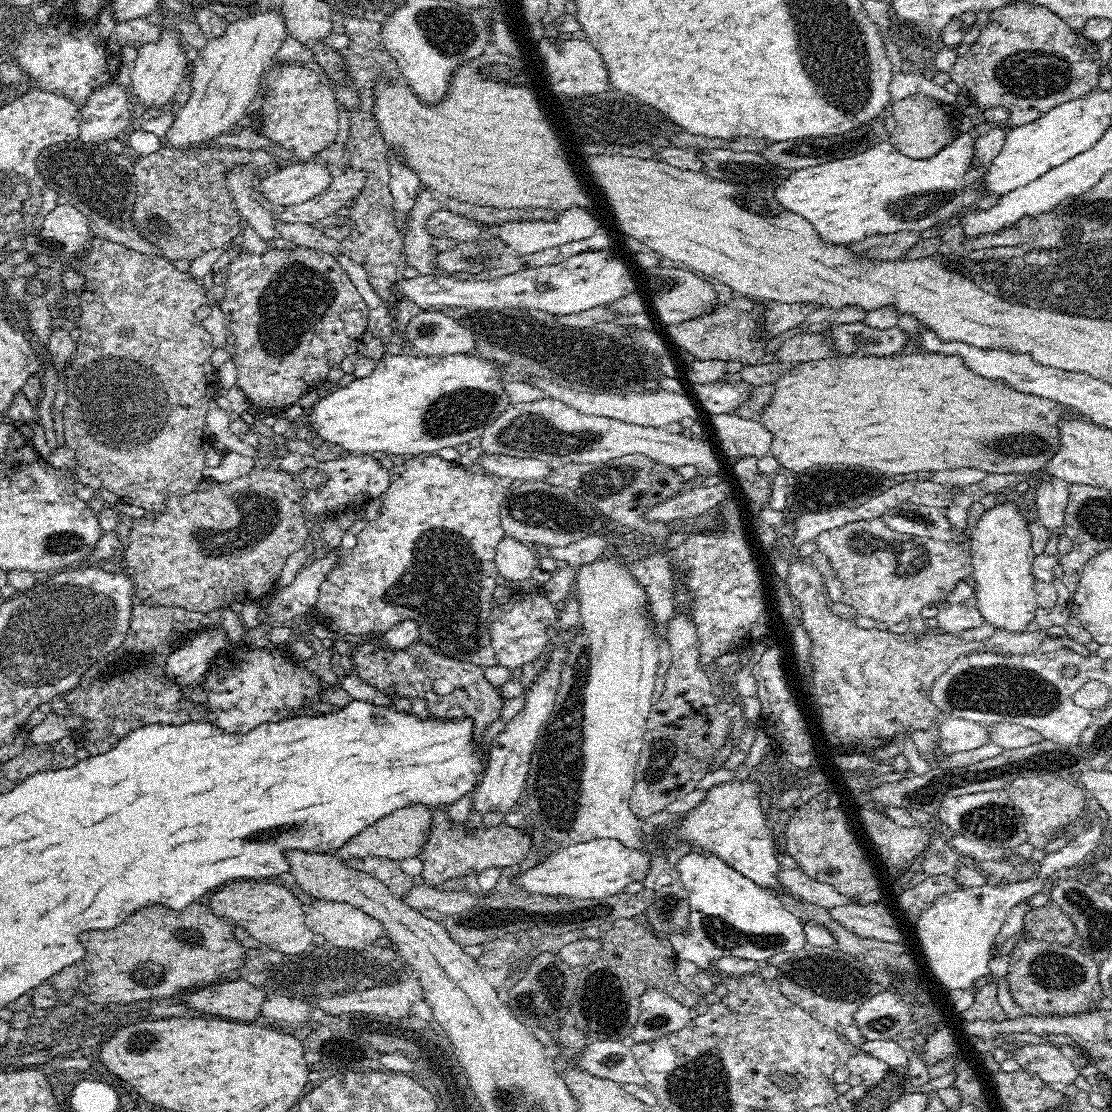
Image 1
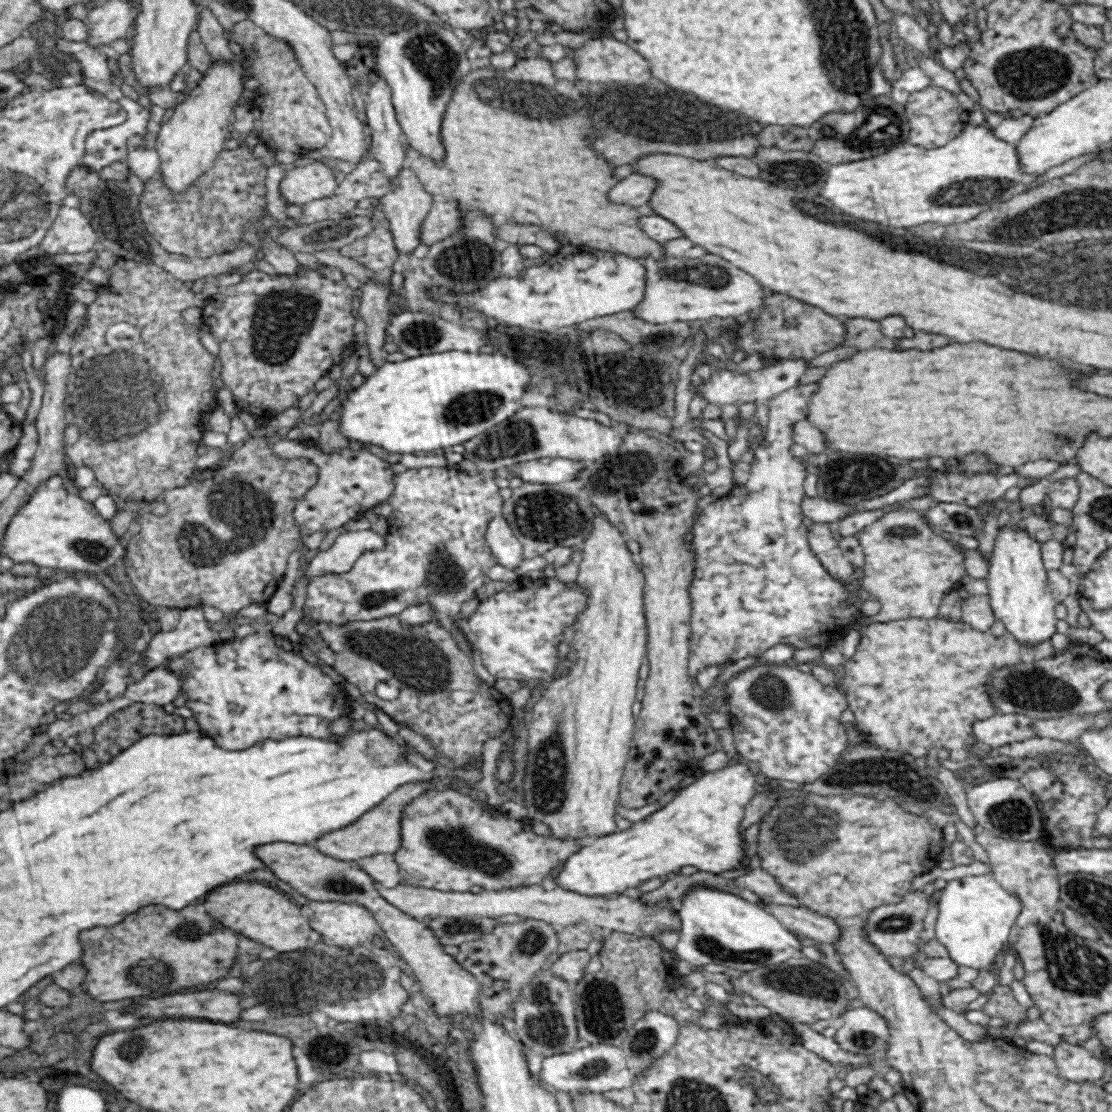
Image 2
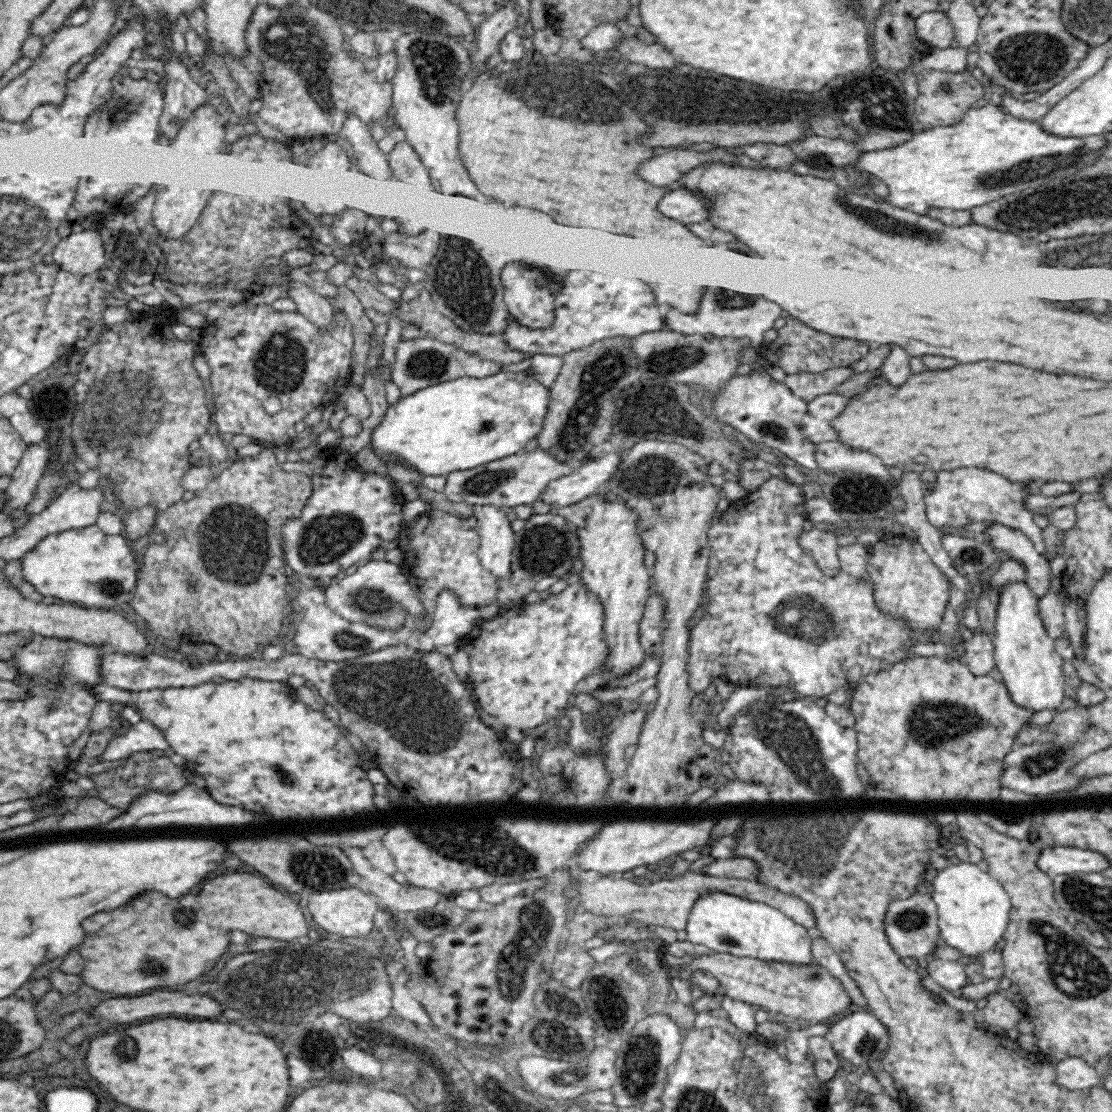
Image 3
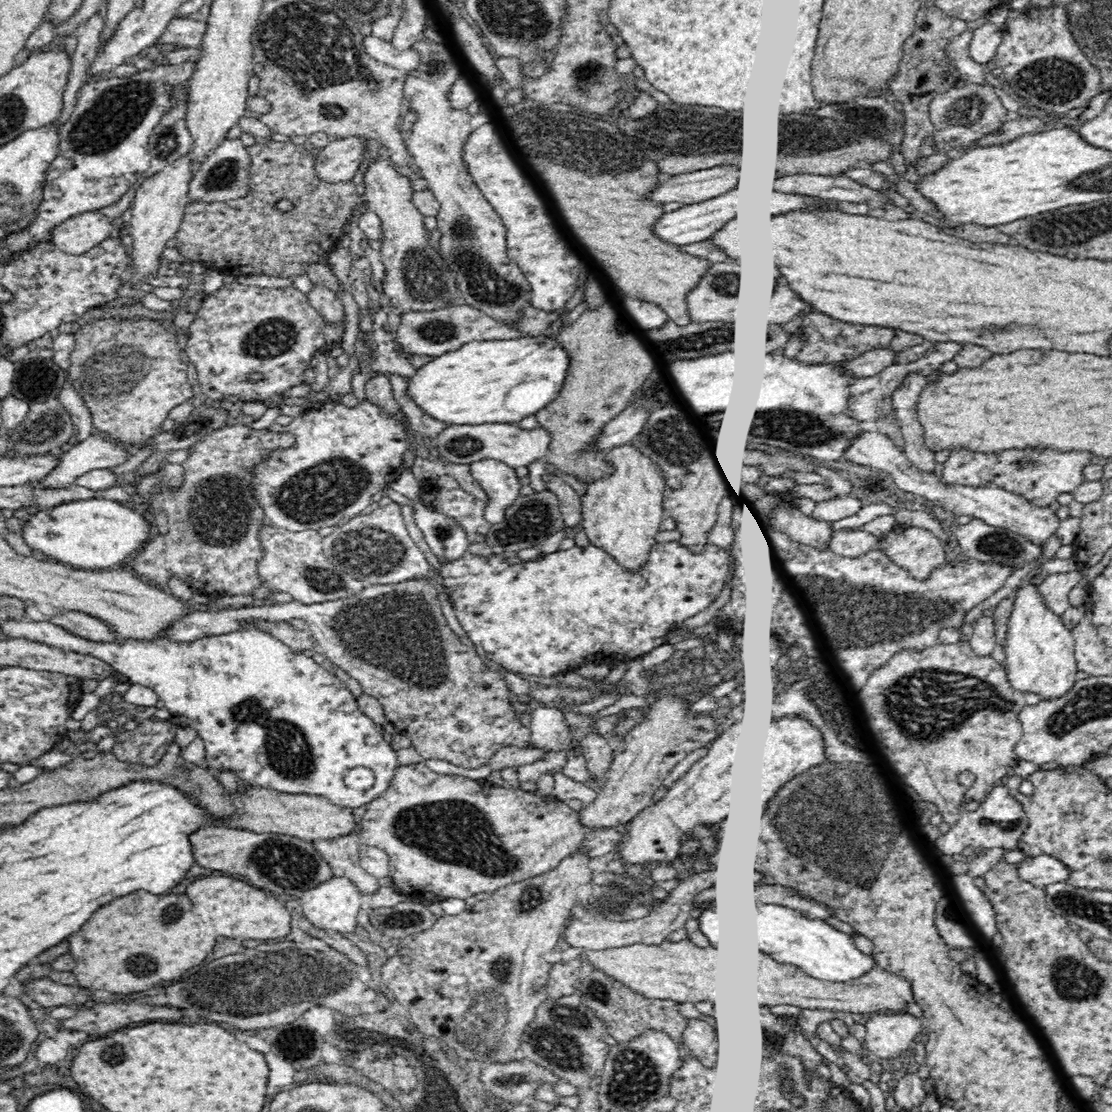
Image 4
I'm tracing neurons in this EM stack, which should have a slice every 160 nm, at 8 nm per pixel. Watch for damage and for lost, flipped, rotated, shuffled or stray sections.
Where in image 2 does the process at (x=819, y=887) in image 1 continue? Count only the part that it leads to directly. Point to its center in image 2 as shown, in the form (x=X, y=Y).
(x=760, y=881)

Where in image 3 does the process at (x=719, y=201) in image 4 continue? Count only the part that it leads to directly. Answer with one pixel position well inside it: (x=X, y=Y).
(x=681, y=206)

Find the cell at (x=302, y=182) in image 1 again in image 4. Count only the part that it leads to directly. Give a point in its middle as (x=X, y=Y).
(x=338, y=161)

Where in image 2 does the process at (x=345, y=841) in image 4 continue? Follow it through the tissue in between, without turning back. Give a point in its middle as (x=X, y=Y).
(x=622, y=913)

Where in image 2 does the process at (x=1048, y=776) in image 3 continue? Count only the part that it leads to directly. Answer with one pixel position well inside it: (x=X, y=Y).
(x=1000, y=729)

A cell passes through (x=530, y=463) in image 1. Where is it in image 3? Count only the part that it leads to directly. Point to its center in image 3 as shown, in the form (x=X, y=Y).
(x=586, y=480)

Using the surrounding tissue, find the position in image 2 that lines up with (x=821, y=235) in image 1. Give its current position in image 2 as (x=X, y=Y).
(x=836, y=229)

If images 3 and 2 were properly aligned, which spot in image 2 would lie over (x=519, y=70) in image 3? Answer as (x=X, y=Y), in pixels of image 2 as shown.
(x=517, y=84)

